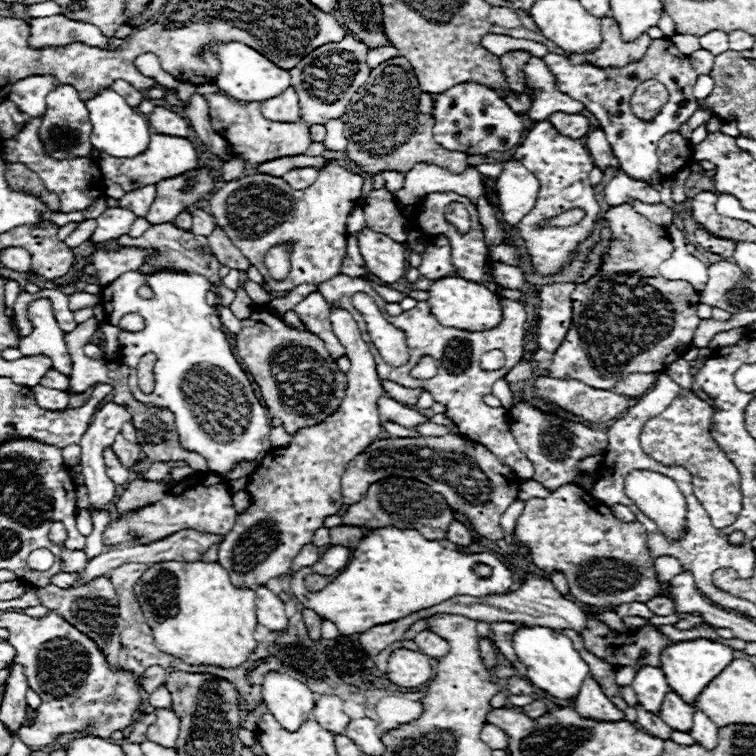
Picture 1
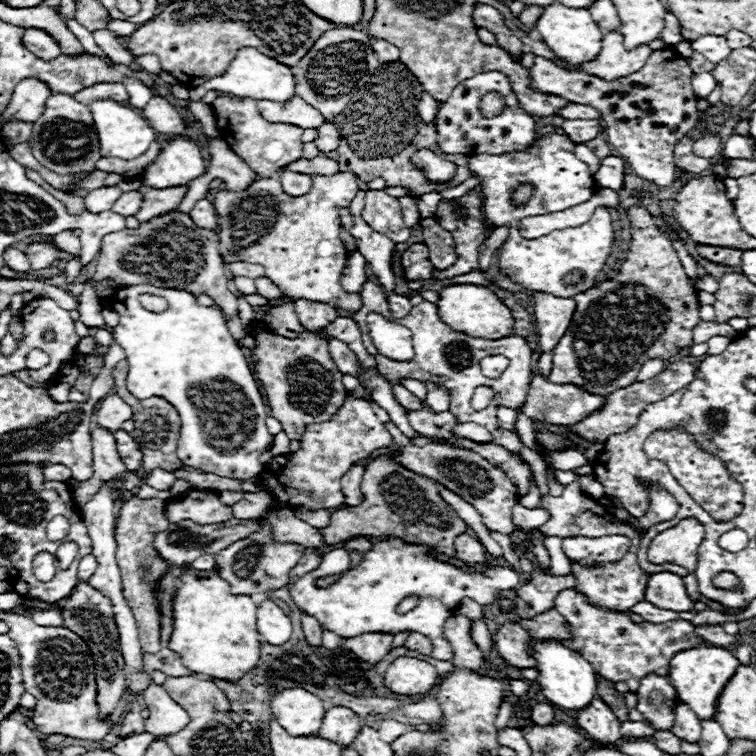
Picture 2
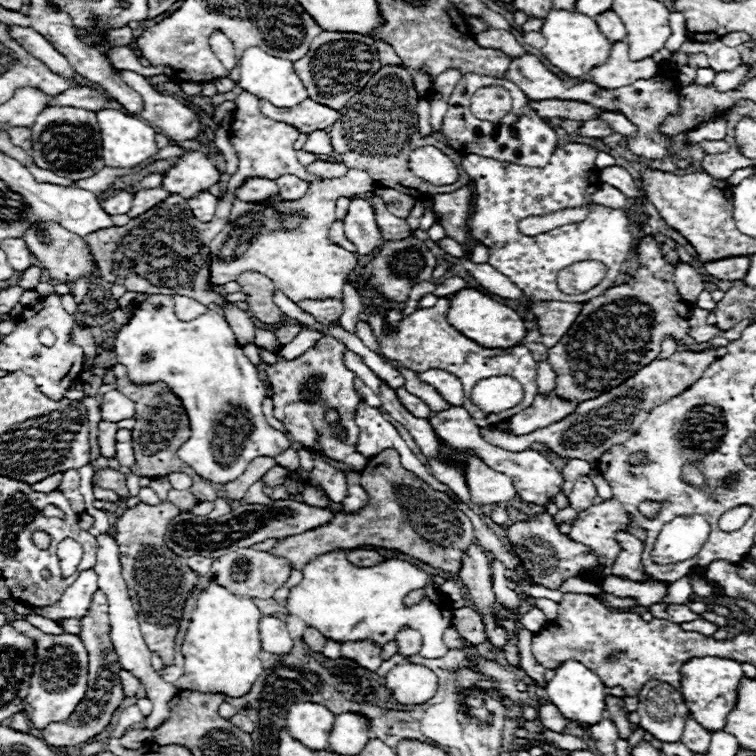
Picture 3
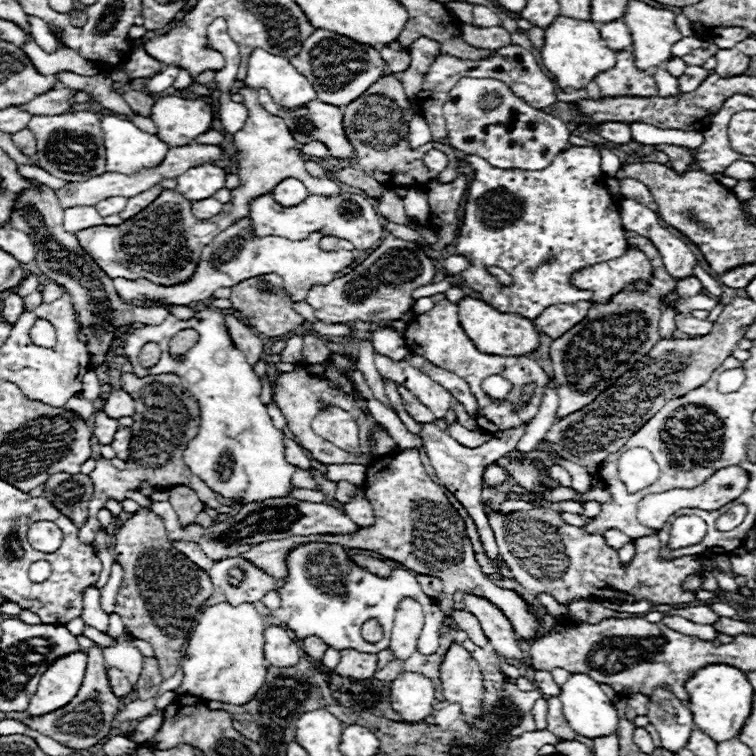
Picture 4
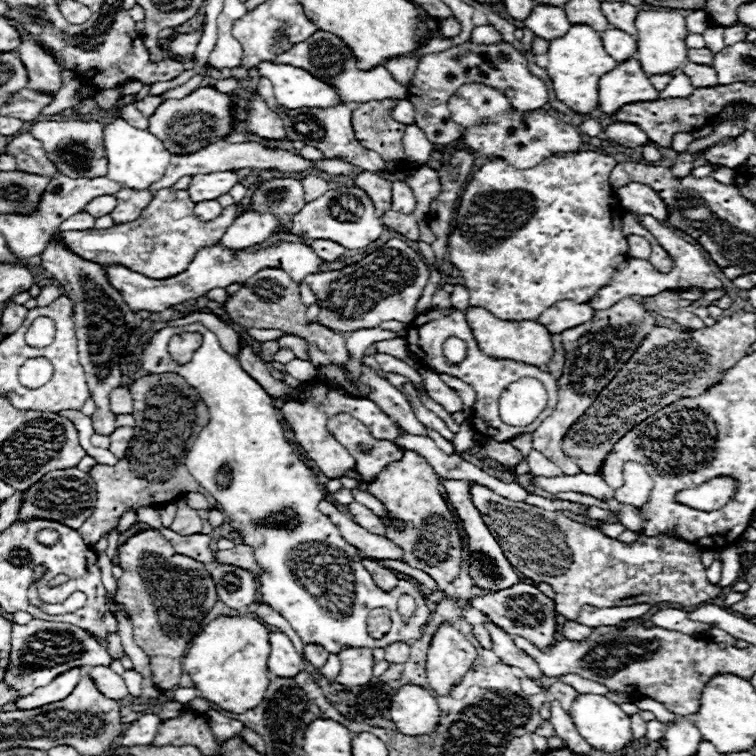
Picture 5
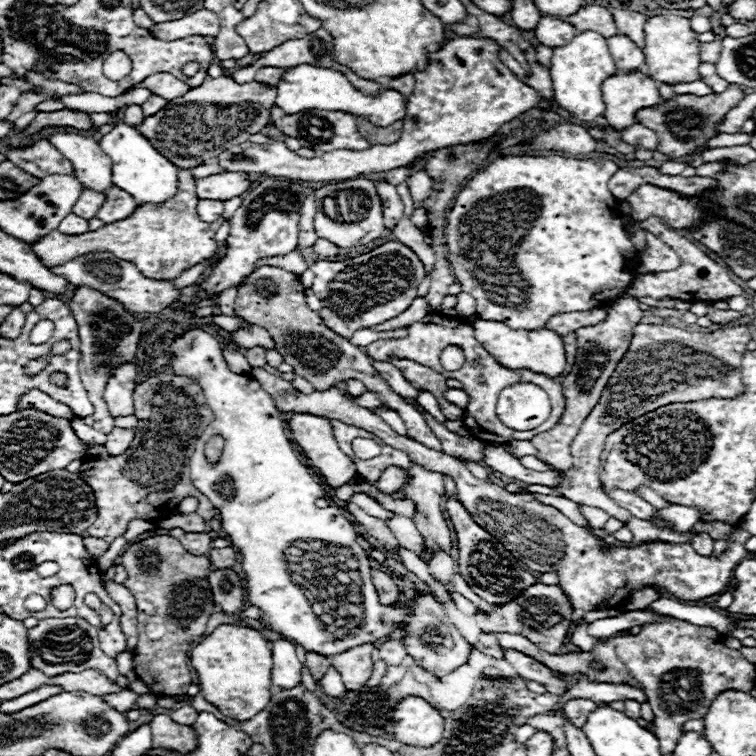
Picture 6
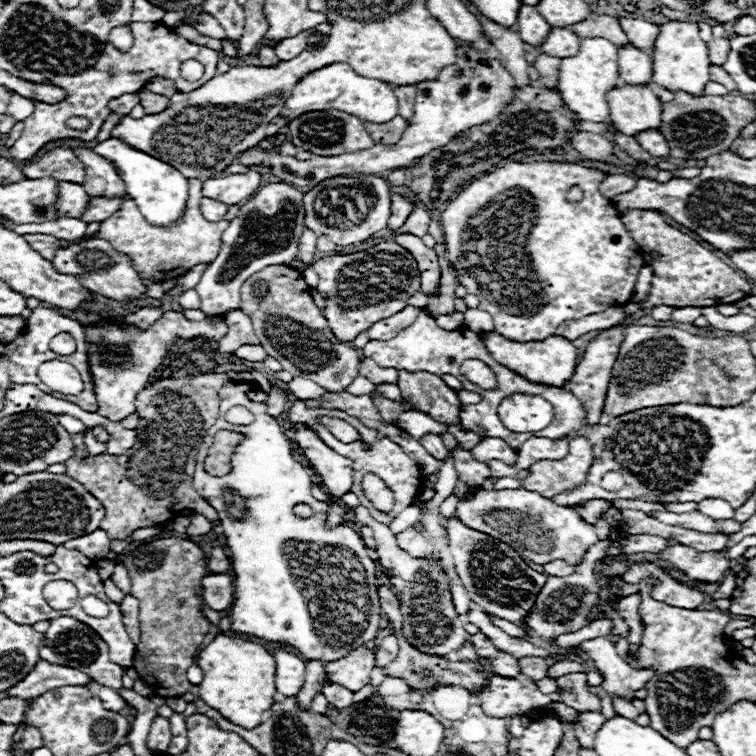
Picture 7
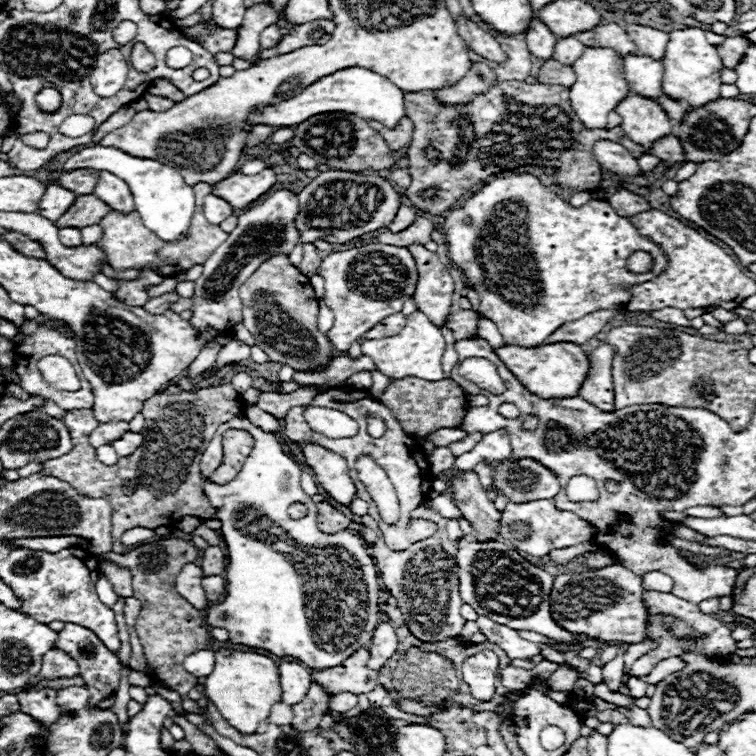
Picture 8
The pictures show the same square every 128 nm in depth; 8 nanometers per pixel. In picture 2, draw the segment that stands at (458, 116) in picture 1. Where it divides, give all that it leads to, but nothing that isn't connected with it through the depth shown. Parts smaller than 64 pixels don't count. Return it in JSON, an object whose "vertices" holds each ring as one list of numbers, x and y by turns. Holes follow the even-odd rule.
{"vertices":[[482,72,460,82,448,100,440,102,434,120,438,128,438,146,444,154,504,154,528,148,536,140,536,122,526,114,500,72],[486,92,500,92,504,96,504,110,494,118,484,118,480,112,480,98]]}

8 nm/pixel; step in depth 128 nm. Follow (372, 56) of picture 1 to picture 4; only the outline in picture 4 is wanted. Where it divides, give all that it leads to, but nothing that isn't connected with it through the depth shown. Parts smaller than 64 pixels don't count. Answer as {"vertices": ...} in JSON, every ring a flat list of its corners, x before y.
{"vertices":[[384,46,380,48,380,54,386,62,386,68,392,72,392,74,398,74,398,72,404,72,408,66,410,66,410,56,404,54,404,52,398,52,390,46]]}

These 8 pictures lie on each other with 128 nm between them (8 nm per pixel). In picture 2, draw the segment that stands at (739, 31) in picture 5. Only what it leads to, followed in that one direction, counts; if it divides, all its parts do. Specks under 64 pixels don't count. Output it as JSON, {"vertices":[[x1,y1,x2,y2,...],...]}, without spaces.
{"vertices":[[732,30,726,34,726,40,728,40,728,46,734,50,734,48,742,48,742,46,750,46,752,38,748,38,744,32,738,32,738,30]]}

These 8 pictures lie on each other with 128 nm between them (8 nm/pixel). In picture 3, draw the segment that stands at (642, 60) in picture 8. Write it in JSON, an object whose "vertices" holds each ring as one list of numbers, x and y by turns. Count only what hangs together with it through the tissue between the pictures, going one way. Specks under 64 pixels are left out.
{"vertices":[[606,10,598,16,594,16,600,32,604,32,604,36,608,36,610,42,616,42,616,40,624,40,626,38,626,30,624,30,624,24,620,20,620,16,614,12,614,10]]}

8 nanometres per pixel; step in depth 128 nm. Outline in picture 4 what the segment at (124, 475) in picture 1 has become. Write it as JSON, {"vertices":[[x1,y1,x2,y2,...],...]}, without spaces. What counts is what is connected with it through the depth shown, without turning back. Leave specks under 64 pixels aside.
{"vertices":[[98,412,94,416,94,436,100,444,110,444,114,440,114,432,118,430,118,420,104,416,104,412]]}

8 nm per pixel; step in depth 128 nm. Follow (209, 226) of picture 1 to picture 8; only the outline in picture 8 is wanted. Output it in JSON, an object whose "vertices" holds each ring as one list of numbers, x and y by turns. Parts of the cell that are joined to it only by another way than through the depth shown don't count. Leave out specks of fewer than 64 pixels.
{"vertices":[[206,196,206,200,204,200,204,216,206,216,206,220,210,222,210,224,220,224,226,216,230,216,234,210,232,210,232,206,226,202,226,200,222,200,222,198,216,198,216,196]]}

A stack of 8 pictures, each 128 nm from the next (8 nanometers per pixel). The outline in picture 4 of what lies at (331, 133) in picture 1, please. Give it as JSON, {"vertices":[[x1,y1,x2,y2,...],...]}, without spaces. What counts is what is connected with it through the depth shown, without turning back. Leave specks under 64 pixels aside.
{"vertices":[[312,140,312,142,302,146,302,154,314,156,314,158,326,158,328,156,328,148,320,140]]}

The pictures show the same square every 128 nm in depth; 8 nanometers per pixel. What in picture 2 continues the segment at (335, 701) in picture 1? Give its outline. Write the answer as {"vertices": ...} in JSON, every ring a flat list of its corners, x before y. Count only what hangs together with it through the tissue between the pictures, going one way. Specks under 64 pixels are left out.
{"vertices":[[332,706,324,712,320,736,328,736,328,740,336,740,336,744,352,744,356,732,362,728,362,720,346,706]]}

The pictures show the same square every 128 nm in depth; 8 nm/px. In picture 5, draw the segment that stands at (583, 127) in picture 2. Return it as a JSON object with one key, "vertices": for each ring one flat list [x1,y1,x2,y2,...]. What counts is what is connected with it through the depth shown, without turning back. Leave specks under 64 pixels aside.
{"vertices":[[612,122,606,128,606,136,608,136,608,140,614,140,616,144,626,146,626,148,644,146,644,144,650,142,648,136,646,136,646,132,640,126,628,124,628,122]]}

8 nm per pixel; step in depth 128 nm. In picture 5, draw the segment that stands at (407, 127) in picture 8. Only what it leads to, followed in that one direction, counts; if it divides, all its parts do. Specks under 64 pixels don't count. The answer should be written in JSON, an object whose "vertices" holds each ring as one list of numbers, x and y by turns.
{"vertices":[[396,98,358,104,352,110,352,128,356,140,360,140,364,148,378,152,384,162,394,162,400,170,410,170,410,162,406,160,402,148,406,126,396,122,390,114,396,104]]}

